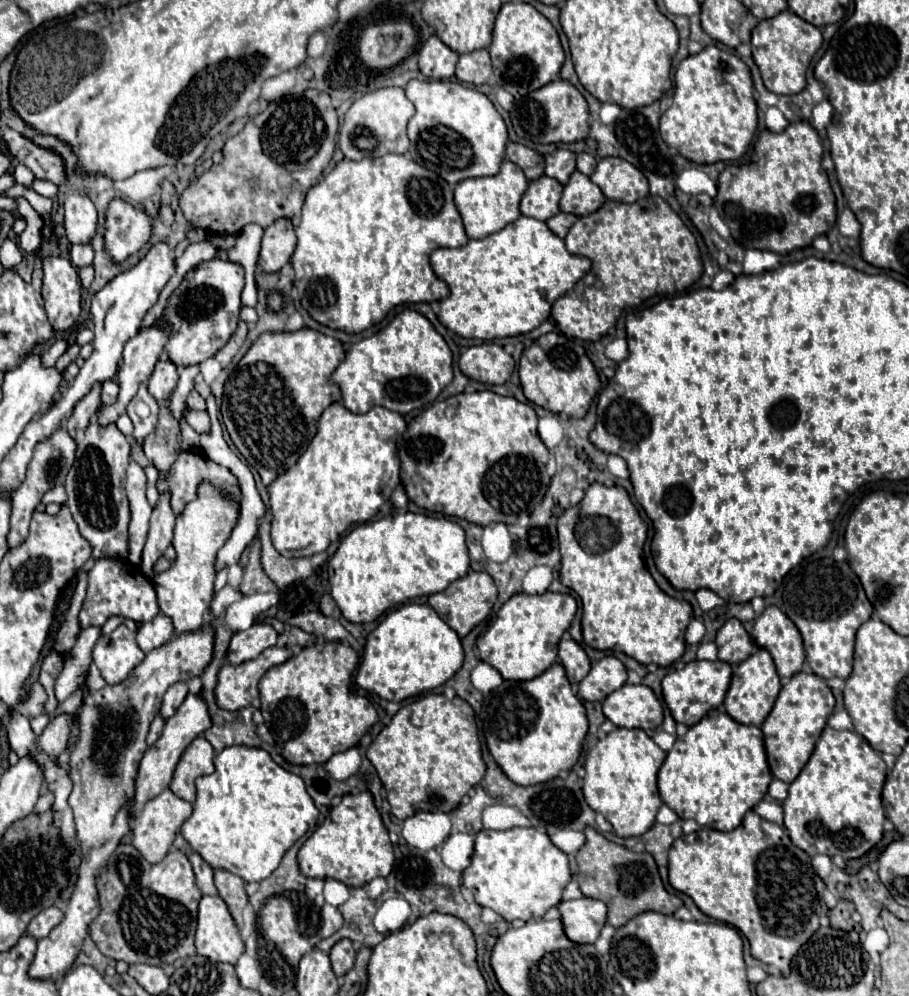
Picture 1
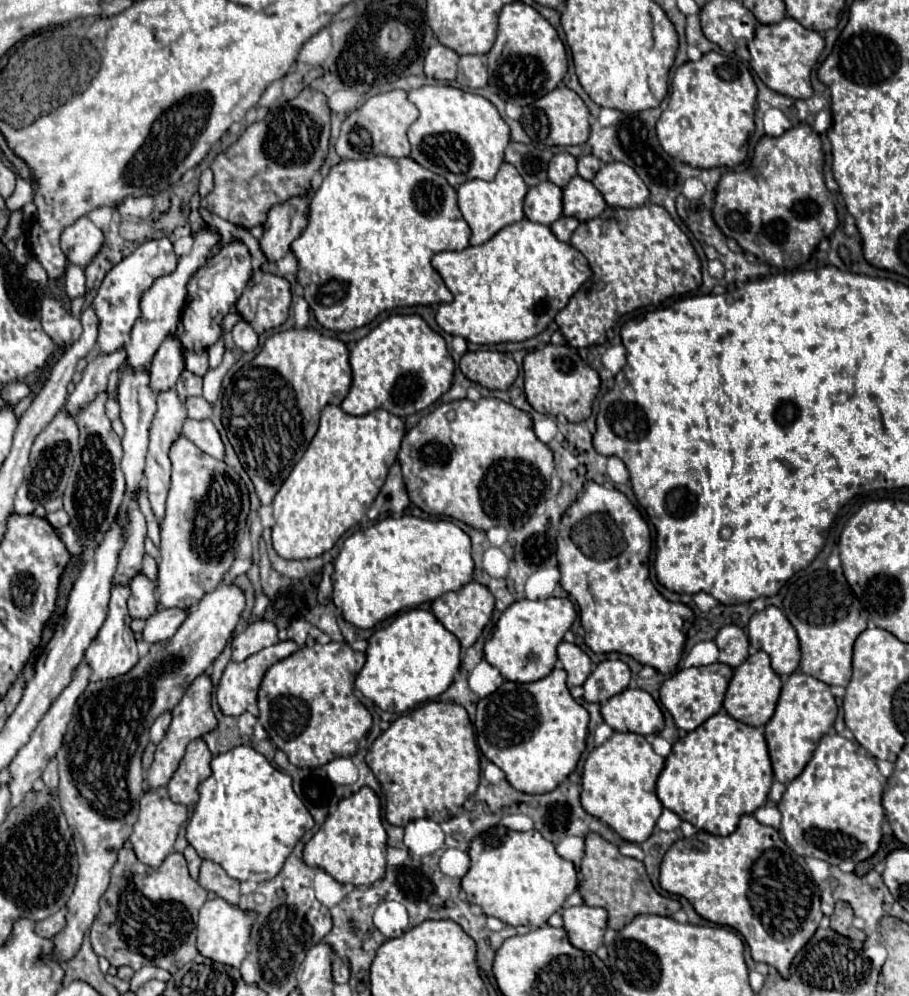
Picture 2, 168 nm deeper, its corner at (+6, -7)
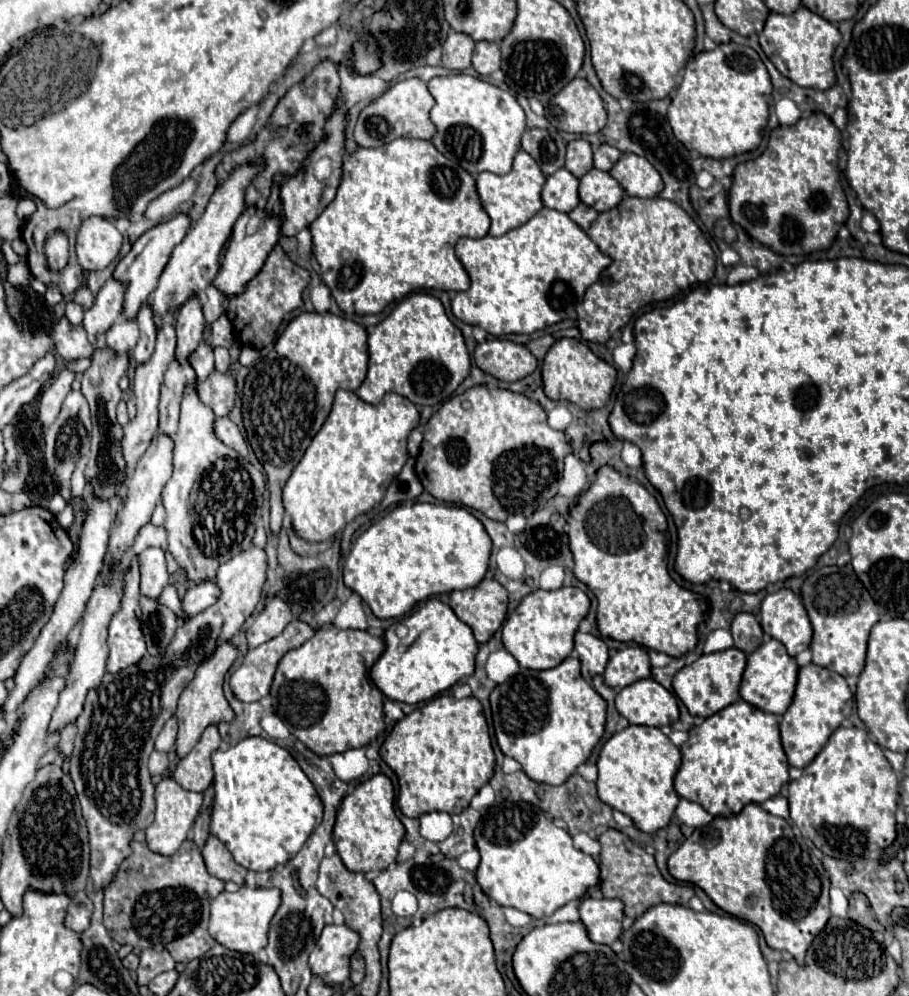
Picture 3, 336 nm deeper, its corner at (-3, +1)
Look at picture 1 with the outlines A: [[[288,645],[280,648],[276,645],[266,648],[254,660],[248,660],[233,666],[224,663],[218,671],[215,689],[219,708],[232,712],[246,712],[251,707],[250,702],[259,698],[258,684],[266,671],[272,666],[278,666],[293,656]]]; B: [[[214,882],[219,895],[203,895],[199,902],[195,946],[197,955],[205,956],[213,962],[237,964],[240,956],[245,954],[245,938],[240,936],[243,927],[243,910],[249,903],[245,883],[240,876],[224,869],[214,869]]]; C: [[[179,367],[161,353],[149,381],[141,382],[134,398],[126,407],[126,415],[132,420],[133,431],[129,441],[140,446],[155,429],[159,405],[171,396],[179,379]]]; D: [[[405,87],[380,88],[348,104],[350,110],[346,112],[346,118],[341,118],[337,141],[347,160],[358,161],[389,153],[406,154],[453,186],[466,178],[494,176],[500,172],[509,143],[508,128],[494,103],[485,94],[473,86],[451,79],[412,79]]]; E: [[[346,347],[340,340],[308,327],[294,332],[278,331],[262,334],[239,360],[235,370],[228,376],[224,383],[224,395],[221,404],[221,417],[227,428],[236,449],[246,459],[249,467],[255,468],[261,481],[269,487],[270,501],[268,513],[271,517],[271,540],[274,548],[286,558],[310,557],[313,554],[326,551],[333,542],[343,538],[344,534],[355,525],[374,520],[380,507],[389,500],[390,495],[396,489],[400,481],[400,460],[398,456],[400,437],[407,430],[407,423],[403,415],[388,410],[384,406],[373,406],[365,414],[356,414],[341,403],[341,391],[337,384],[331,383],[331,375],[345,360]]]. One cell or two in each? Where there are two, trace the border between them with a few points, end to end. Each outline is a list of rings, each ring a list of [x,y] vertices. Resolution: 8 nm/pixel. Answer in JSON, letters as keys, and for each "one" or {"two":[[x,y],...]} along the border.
{"A":"one","B":{"two":[[219,894],[233,920],[240,927]]},"C":{"two":[[147,381],[147,391],[159,404]]},"D":{"two":[[405,88],[405,95],[414,106],[414,113],[406,124],[410,143],[406,154]]},"E":{"two":[[340,401],[334,401],[321,414],[317,421],[315,433],[306,449],[269,487]]}}

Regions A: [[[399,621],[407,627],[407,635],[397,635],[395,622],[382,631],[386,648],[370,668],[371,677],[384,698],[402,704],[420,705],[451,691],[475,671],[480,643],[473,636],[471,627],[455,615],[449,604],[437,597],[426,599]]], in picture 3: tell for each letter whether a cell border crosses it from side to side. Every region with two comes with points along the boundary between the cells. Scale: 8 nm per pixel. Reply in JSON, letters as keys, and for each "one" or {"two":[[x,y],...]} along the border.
{"A":"one"}

